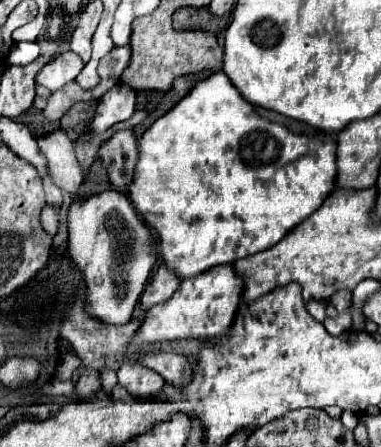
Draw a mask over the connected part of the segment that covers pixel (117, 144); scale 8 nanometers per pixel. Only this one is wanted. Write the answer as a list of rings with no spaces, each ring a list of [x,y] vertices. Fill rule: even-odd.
[[[133,129],[117,131],[103,147],[99,149],[99,157],[109,171],[111,183],[121,191],[133,183],[135,163],[139,159],[139,141]]]

